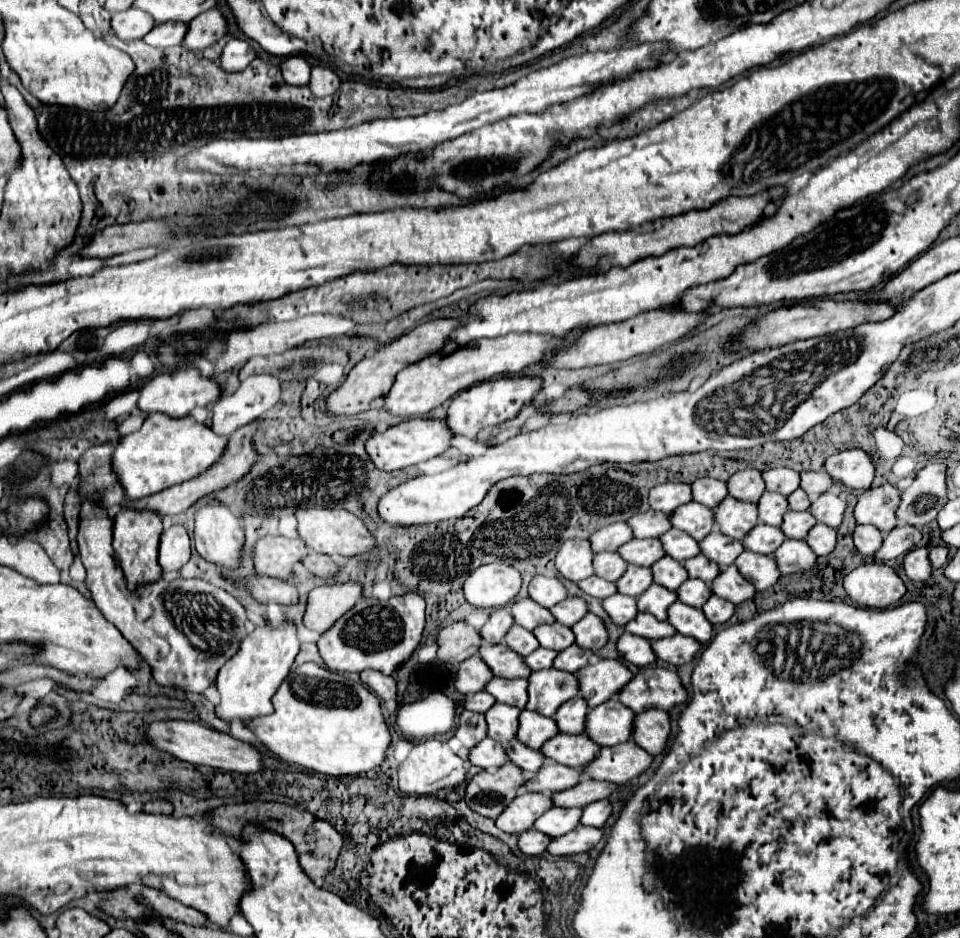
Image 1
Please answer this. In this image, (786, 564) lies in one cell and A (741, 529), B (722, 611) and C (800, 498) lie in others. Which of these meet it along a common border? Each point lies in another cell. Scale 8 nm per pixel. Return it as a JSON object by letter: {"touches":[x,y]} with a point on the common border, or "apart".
{"A":"apart","B":"apart","C":"apart"}

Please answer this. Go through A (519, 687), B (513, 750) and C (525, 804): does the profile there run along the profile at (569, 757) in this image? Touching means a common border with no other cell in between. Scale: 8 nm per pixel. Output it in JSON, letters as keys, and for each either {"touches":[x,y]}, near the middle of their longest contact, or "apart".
{"A":"apart","B":{"touches":[544,754]},"C":"apart"}

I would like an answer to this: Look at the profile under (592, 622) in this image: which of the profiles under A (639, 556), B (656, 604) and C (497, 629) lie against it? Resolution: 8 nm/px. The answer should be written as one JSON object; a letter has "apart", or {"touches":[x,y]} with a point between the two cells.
{"A":"apart","B":"apart","C":"apart"}

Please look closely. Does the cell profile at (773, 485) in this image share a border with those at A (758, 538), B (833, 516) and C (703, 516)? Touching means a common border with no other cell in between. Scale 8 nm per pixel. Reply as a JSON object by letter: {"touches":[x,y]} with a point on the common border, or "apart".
{"A":"apart","B":"apart","C":"apart"}

